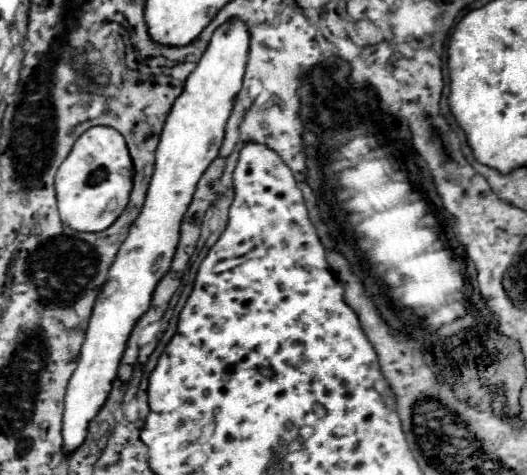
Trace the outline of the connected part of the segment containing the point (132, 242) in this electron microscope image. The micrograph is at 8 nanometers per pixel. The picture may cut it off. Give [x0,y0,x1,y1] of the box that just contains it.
[61,20,249,456]

